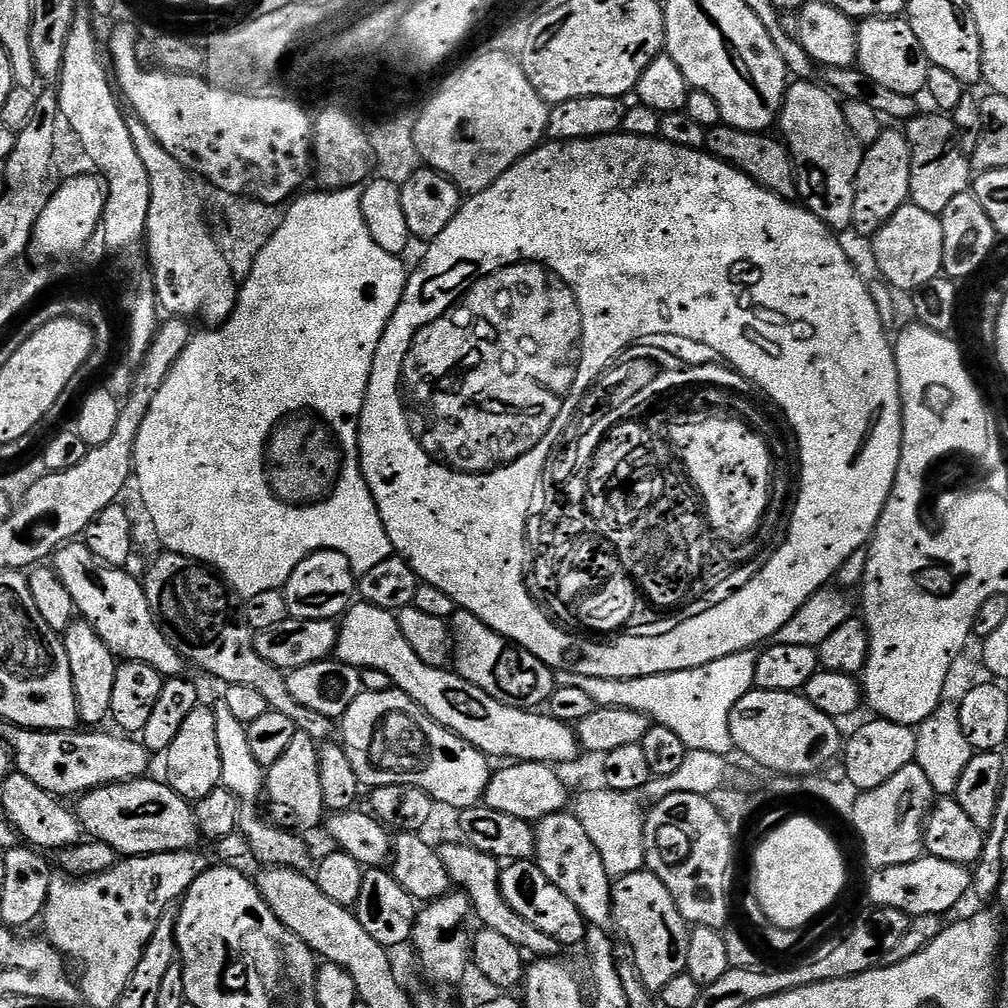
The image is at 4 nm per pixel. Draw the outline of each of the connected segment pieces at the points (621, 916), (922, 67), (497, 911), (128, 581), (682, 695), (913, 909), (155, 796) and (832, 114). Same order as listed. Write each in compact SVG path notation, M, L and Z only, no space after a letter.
M641 870L626 874L617 879L612 886L612 915L614 917L615 927L620 927L620 932L624 935L624 940L628 943L627 951L636 964L636 973L640 980L648 987L648 991L658 994L670 978L677 976L679 972L684 971L686 966L686 946L688 945L688 933L690 925L688 921L682 918L678 906L674 906L674 898L670 890L657 876L647 870Z
M870 16L866 20L859 21L858 31L858 66L874 82L895 90L897 94L919 97L928 86L928 69L930 67L926 58L926 50L922 50L922 42L914 38L914 30L909 26L907 19L894 16Z
M459 842L460 844L439 845L438 851L442 858L442 866L446 866L446 874L450 874L453 885L468 895L471 911L480 920L483 927L492 929L502 934L502 938L510 938L514 946L518 946L525 953L533 952L536 958L556 958L562 952L562 945L557 940L542 934L522 918L522 914L514 914L510 910L510 902L502 898L502 886L500 885L500 874L502 871L501 861L496 857L478 850L473 844Z
M69 542L54 553L54 567L62 586L70 590L77 613L106 642L108 649L121 661L133 660L158 670L165 678L185 675L186 661L166 642L162 630L156 624L150 610L150 602L144 593L144 585L124 568L115 568L102 562L83 542Z
M749 650L726 654L726 658L718 658L718 662L706 662L706 666L629 680L590 678L586 674L557 671L556 682L559 686L586 690L586 694L590 694L599 707L618 706L646 714L649 720L674 730L674 734L686 742L688 751L704 750L727 757L728 751L732 752L734 748L730 734L730 714L738 700L756 688L754 670L757 666L758 655Z
M927 854L919 860L906 862L902 866L878 868L868 880L868 896L877 908L902 910L910 918L934 914L944 916L951 907L972 887L973 873L965 865L946 862Z
M152 779L107 784L85 792L74 804L76 817L85 833L93 841L106 843L124 858L195 849L198 829L193 805L182 799L163 779Z
M789 83L778 128L784 131L782 139L792 153L798 177L798 196L803 207L813 212L827 228L843 234L852 228L858 166L862 166L865 145L860 144L850 126L846 126L841 101L827 87L814 83Z

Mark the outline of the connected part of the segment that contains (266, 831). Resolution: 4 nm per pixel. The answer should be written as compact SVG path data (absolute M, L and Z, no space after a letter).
M220 702L215 705L216 713L214 714L214 723L218 726L218 755L222 757L222 778L221 785L232 791L233 794L240 800L240 822L238 825L239 835L243 836L248 843L248 849L251 850L253 857L258 861L261 860L261 865L271 866L273 868L294 868L297 870L307 869L308 864L308 844L303 835L290 832L283 826L277 826L275 823L267 824L260 817L260 812L252 803L256 799L263 797L266 792L266 770L258 762L258 758L254 758L254 754L250 750L250 738L248 737L248 725L238 722L238 717L230 711L230 706L226 706Z

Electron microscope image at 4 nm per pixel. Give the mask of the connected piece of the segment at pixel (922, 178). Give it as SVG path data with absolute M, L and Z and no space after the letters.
M918 114L907 121L906 135L912 151L911 203L922 206L922 210L930 214L939 216L958 194L969 191L974 173L970 156L960 148L960 138L953 117L948 114L935 115Z

